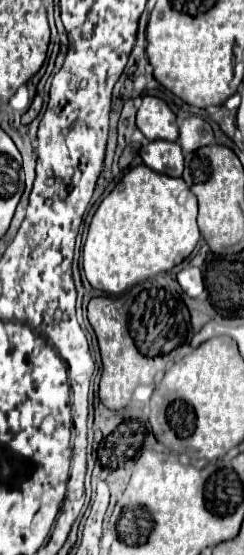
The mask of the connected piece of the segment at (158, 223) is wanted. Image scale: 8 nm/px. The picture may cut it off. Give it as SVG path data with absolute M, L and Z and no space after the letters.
M145 165L129 169L115 185L115 189L101 201L89 225L87 241L83 247L82 268L91 287L109 295L119 295L125 289L142 283L157 273L171 271L175 265L185 261L201 237L195 221L198 209L199 201L183 179L155 173Z

